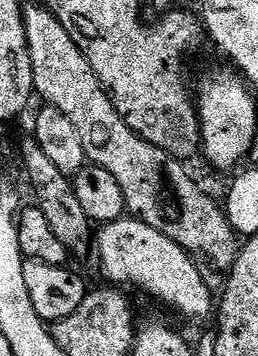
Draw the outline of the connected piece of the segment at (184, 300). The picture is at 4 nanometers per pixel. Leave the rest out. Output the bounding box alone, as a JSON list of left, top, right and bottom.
[93,215,216,321]

